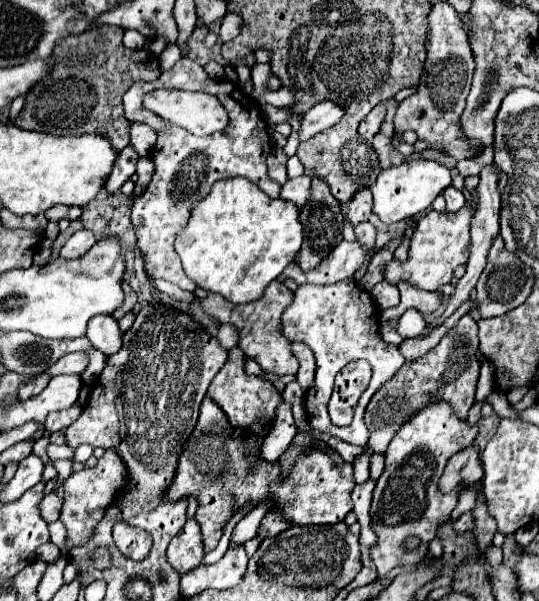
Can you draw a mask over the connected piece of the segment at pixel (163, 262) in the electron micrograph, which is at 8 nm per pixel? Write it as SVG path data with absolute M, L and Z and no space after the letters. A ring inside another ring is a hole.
M181 58L169 72L163 72L155 82L135 82L123 96L125 118L131 122L145 122L157 132L157 144L151 152L151 160L155 164L155 174L149 188L133 200L131 206L131 224L137 236L137 246L145 258L145 268L149 276L163 278L167 282L177 284L183 290L195 292L195 282L191 282L183 268L181 258L177 256L173 244L191 218L191 210L197 202L207 198L211 186L217 180L241 176L249 182L257 184L269 198L279 198L281 186L267 176L267 156L271 152L271 136L267 122L261 116L261 108L247 96L235 82L217 80L205 74L205 70L189 58ZM165 88L170 90L201 91L213 94L229 112L229 124L225 130L215 132L211 136L193 136L191 132L173 126L171 122L155 116L153 112L143 108L143 96L150 91Z

